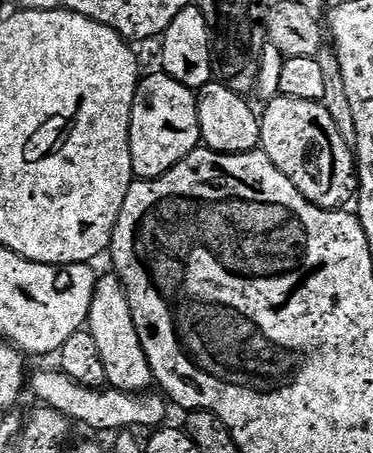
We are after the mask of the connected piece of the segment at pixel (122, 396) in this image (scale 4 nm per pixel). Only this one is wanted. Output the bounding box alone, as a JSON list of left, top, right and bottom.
[27,369,167,433]

